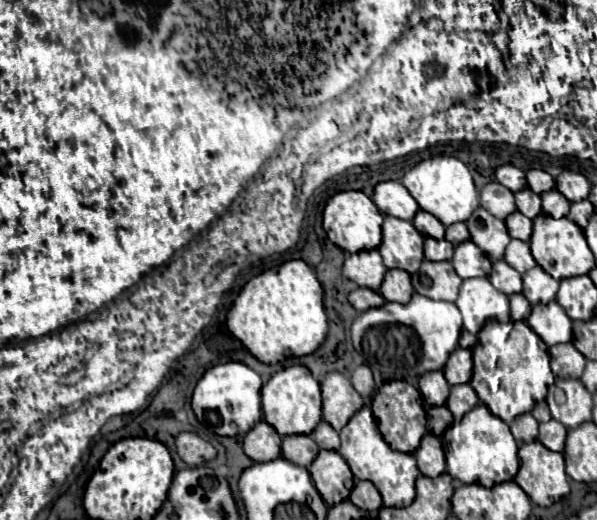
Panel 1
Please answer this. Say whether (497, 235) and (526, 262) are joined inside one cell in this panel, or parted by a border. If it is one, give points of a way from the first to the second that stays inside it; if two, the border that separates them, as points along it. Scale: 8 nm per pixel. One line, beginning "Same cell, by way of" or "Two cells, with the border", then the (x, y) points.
Two cells, with the border (503, 260), (504, 253), (506, 252), (506, 249), (508, 248), (508, 245), (510, 244), (510, 241), (512, 241), (513, 238)

